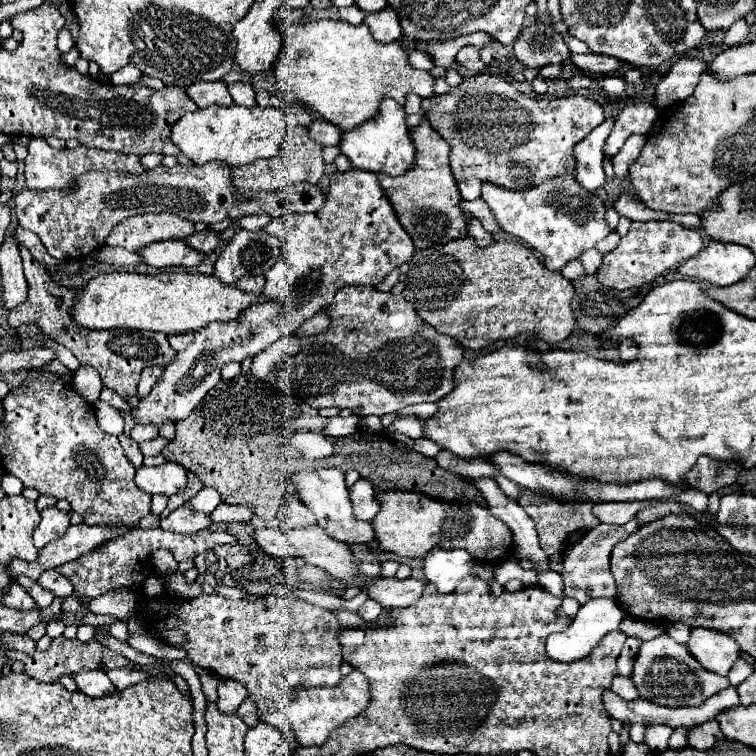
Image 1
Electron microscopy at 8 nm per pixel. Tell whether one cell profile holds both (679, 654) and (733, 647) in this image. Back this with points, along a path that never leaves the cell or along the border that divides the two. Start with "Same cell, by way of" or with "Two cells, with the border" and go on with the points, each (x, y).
Two cells, with the border (687, 645), (695, 660), (698, 660), (699, 664), (703, 665), (703, 668), (706, 668), (709, 672), (727, 677)

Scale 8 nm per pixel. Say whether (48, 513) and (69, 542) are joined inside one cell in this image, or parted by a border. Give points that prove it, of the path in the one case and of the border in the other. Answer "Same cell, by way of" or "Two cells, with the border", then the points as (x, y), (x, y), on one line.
Two cells, with the border (38, 549), (44, 548), (47, 544), (50, 544), (52, 541), (58, 540), (67, 531), (67, 528), (69, 528), (70, 525)

